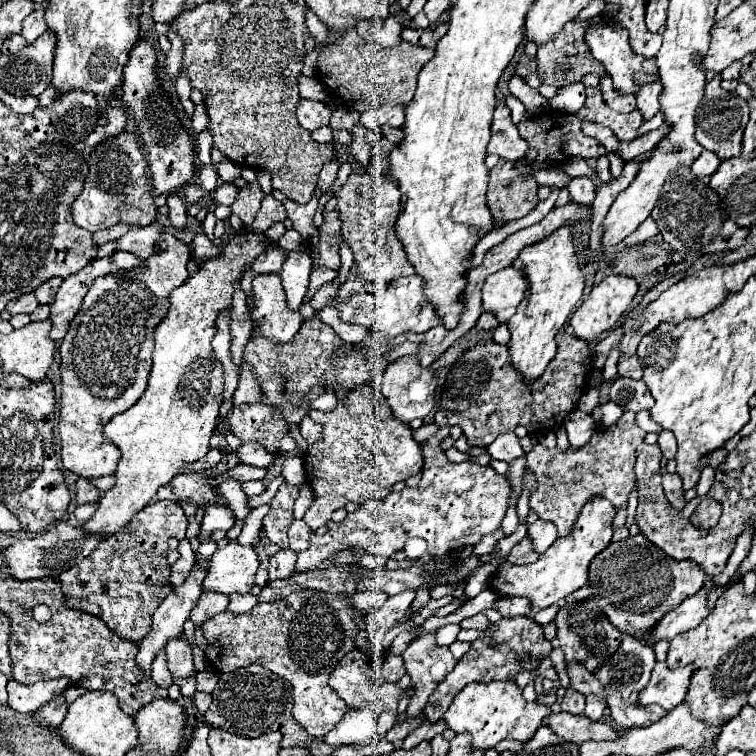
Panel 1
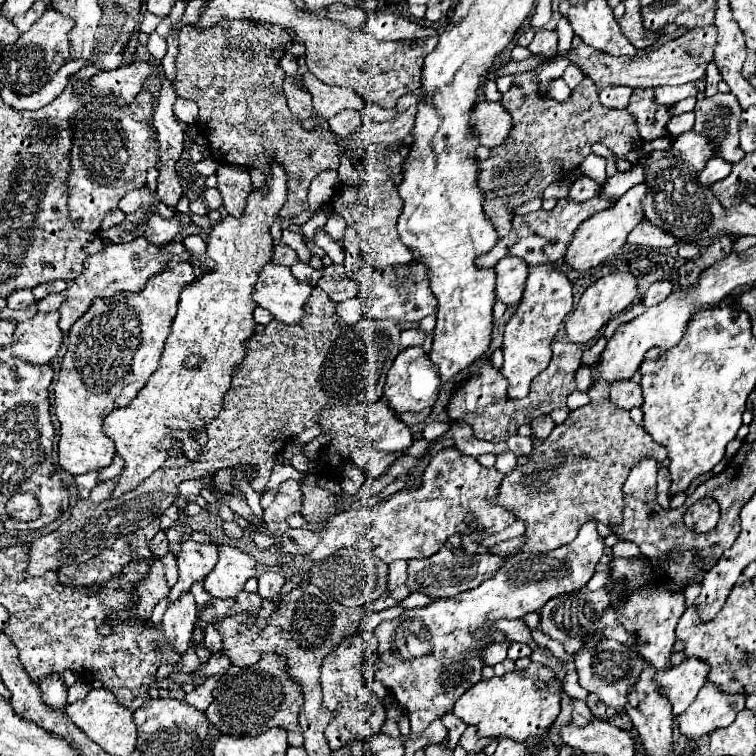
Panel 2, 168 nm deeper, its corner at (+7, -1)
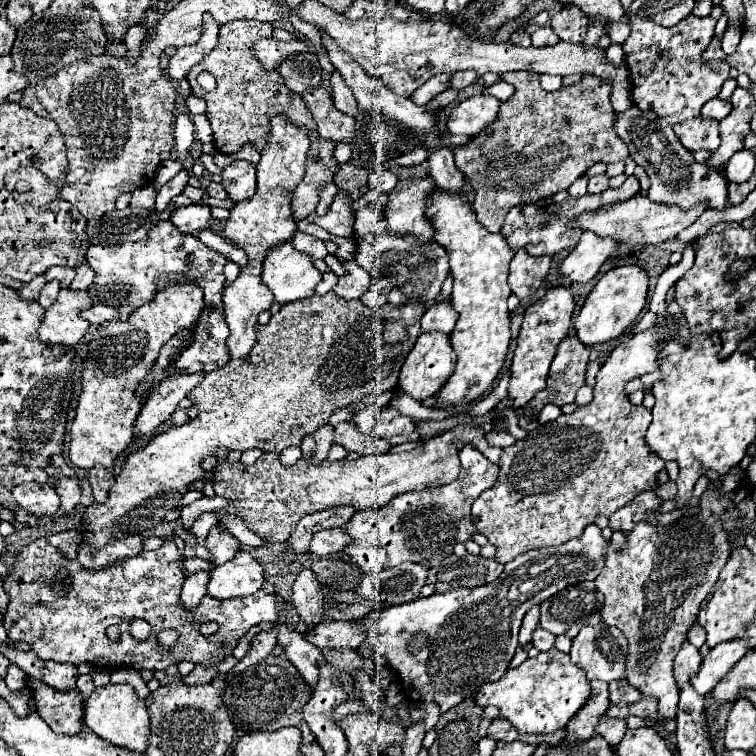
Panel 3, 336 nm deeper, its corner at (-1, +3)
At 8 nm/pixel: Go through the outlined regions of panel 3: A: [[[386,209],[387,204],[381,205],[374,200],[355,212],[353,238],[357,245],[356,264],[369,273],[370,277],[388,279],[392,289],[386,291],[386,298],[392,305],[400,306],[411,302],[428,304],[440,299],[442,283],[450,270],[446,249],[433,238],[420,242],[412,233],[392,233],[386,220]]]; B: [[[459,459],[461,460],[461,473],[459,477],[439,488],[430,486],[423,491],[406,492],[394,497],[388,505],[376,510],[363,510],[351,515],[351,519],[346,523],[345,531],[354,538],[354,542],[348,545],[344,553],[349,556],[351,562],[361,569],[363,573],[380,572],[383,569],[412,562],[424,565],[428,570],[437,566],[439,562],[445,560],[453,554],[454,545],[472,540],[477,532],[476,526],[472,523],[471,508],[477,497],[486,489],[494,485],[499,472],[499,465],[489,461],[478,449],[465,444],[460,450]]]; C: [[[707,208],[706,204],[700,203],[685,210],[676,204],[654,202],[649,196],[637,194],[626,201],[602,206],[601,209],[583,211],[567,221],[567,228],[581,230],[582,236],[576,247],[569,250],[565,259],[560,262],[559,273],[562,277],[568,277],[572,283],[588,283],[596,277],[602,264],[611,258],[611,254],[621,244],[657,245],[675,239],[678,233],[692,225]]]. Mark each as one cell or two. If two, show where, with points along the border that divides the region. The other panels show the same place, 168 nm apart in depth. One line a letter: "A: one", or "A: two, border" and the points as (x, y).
A: one
B: one
C: two, border (582, 232), (590, 231), (599, 236), (608, 237), (619, 245)

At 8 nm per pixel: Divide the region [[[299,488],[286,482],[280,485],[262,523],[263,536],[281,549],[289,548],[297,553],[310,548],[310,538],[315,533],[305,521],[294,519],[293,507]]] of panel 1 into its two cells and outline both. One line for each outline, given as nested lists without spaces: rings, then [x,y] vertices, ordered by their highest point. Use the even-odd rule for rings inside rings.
[[[286,482],[280,485],[271,501],[269,513],[263,518],[262,535],[281,549],[289,548],[288,529],[294,520],[293,507],[299,488]]]
[[[294,519],[288,529],[289,549],[298,553],[310,548],[310,538],[314,531],[305,524],[305,521]]]

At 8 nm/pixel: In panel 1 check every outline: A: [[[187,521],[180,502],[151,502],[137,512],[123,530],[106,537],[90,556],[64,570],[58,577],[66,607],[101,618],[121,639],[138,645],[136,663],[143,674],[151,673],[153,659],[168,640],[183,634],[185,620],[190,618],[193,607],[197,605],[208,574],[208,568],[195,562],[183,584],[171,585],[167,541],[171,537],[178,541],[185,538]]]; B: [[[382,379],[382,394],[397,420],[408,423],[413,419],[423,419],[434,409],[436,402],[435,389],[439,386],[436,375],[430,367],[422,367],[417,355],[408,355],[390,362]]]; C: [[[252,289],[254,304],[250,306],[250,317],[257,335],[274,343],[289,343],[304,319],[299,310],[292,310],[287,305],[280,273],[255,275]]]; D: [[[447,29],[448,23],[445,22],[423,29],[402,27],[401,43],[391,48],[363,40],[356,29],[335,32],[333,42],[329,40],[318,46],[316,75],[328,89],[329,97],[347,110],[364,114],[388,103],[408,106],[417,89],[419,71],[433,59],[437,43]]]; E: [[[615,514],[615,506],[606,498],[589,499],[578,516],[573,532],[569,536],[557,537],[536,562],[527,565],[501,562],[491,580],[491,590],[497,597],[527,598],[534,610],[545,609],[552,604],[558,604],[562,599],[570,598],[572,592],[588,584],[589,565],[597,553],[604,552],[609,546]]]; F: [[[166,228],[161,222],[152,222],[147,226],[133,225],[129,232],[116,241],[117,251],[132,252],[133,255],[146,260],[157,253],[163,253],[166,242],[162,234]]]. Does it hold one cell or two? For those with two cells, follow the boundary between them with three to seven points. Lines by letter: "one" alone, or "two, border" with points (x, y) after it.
A: two, border (174, 587), (153, 612), (150, 629), (138, 645)
B: one
C: one
D: two, border (402, 41), (406, 40), (434, 49)
E: one
F: one

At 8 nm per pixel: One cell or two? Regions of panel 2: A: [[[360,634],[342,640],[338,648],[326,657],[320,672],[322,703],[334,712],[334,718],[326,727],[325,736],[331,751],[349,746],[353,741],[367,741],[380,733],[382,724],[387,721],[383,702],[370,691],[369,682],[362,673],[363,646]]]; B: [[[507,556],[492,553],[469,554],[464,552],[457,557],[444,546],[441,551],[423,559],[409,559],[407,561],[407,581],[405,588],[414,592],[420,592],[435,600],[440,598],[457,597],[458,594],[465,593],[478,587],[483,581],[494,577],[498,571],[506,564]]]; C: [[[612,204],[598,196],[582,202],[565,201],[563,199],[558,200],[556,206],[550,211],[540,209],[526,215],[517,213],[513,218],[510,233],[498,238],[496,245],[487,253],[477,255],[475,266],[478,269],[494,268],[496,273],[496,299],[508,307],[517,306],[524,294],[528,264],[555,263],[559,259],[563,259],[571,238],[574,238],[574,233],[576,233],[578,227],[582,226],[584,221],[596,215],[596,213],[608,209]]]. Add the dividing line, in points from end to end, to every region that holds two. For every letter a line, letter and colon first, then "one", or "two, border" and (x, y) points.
A: one
B: one
C: two, border (527, 264), (517, 256), (507, 255), (492, 267)

